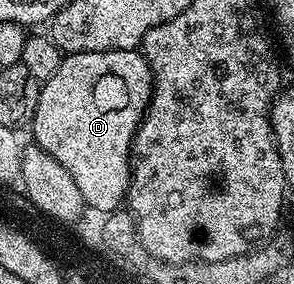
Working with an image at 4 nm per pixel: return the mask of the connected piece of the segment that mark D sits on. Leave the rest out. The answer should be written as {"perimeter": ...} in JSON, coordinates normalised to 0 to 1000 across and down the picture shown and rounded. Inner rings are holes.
{"perimeter":[[[463,176],[371,183],[252,183],[221,194],[197,246],[136,303],[129,373],[102,461],[119,518],[156,528],[252,627],[289,722],[388,746],[425,715],[435,637],[449,630],[449,493],[476,454],[476,426],[517,356],[517,250]]]}

